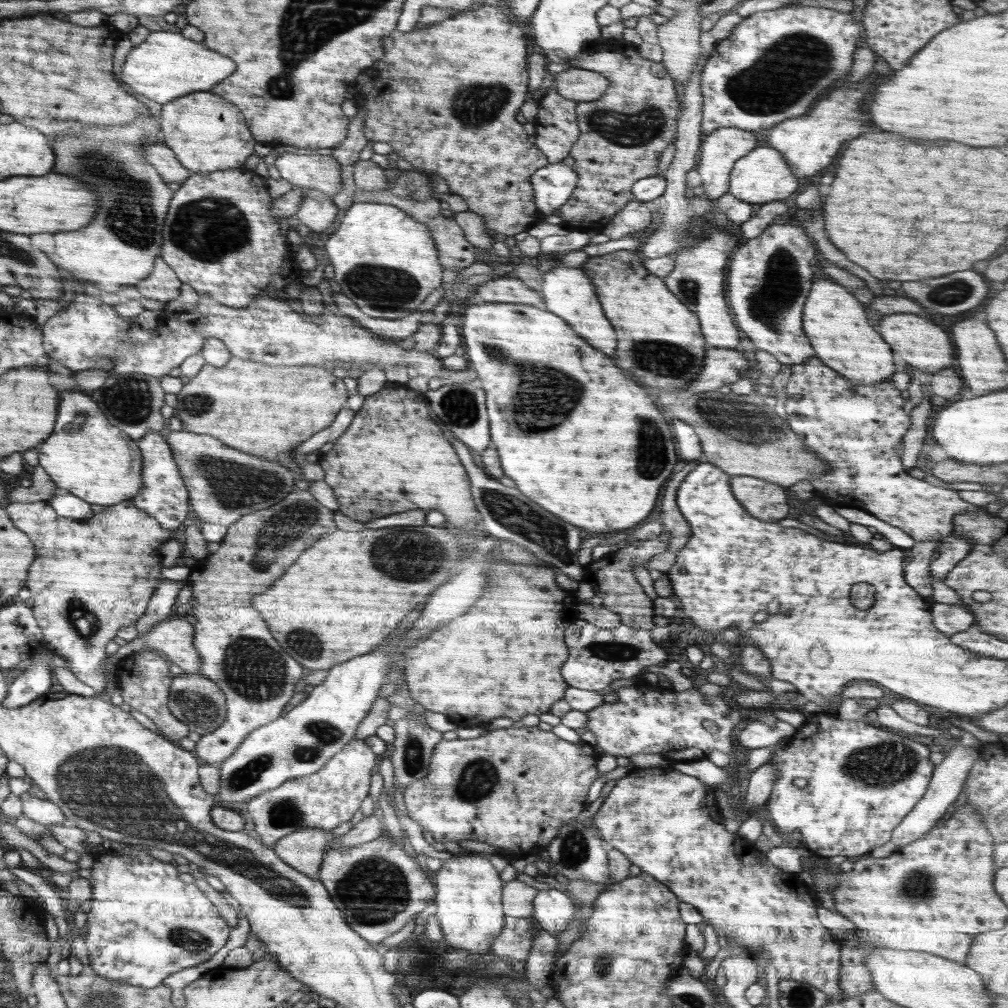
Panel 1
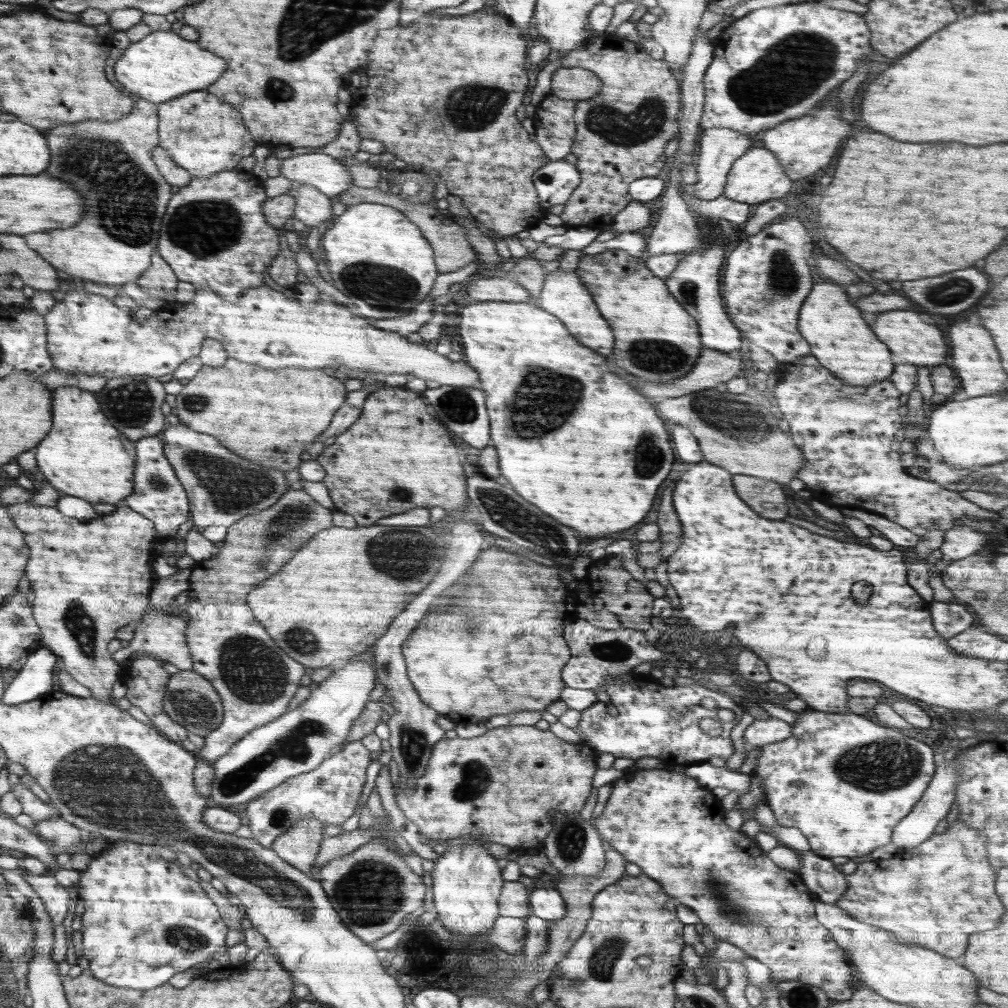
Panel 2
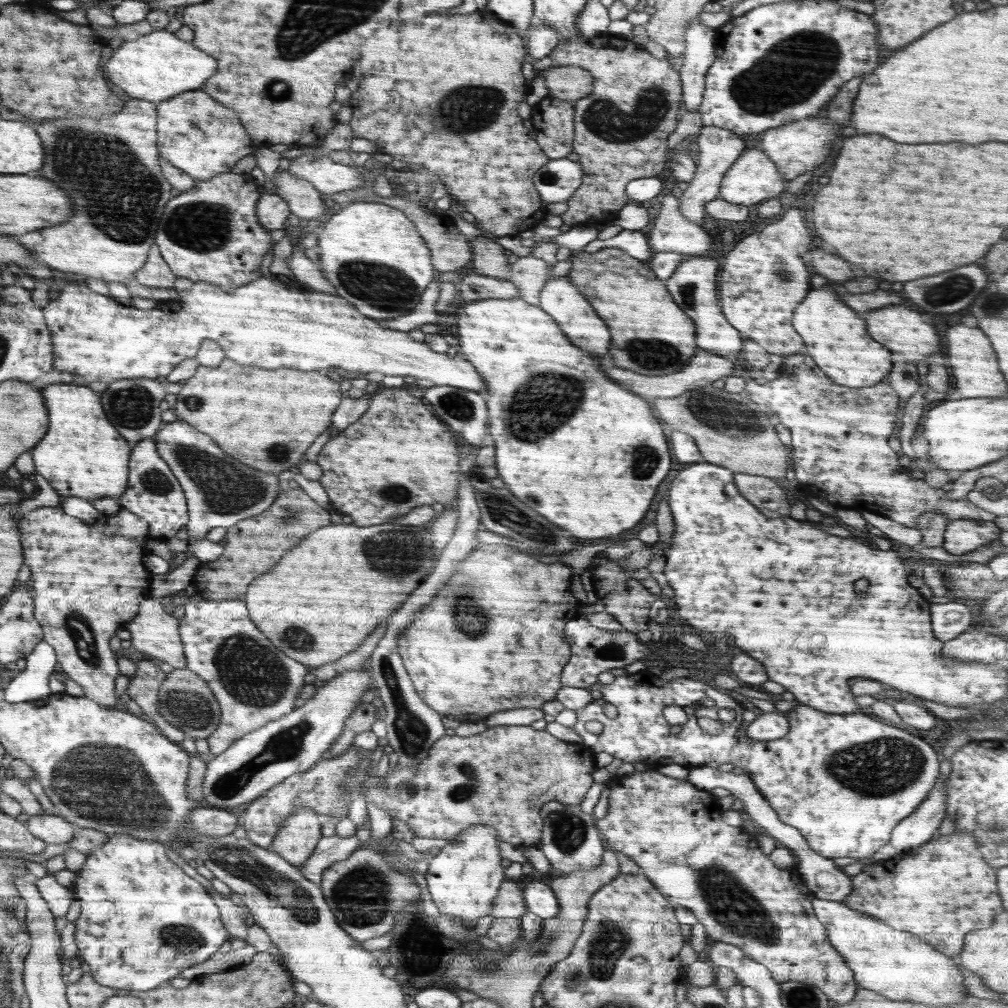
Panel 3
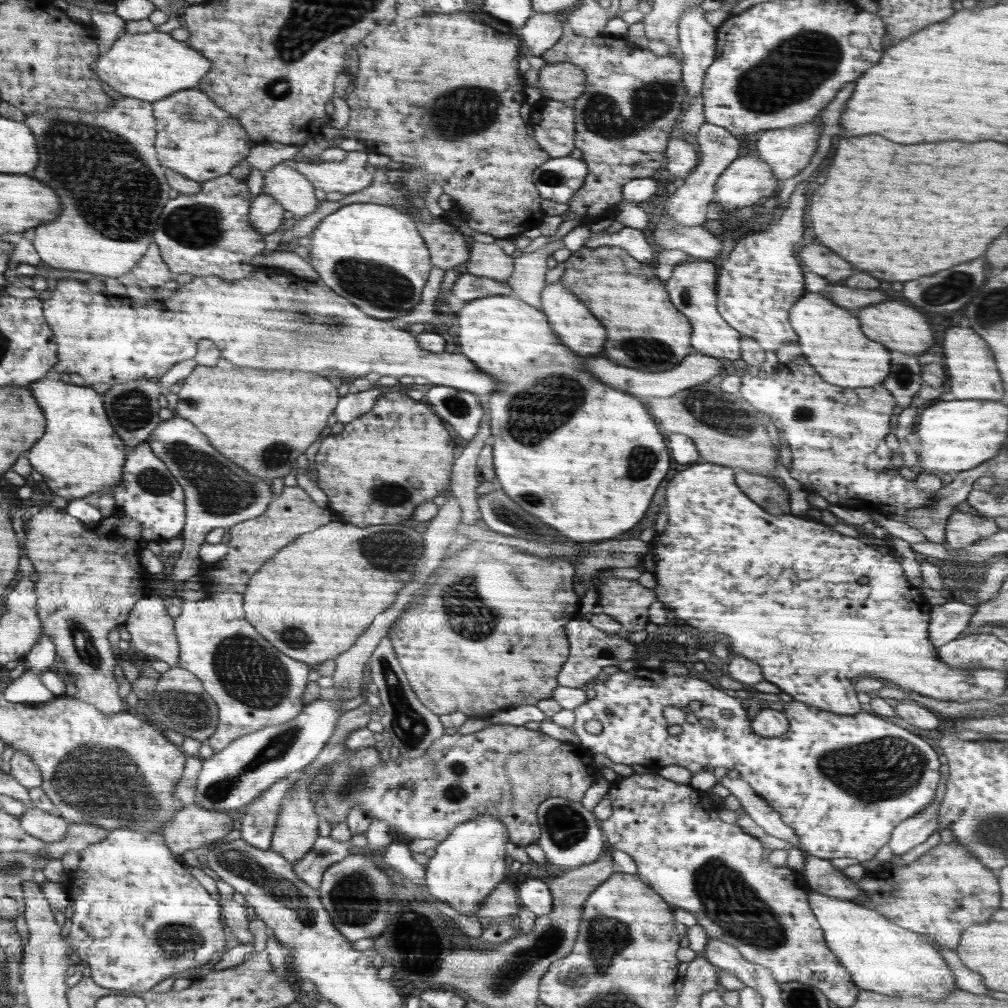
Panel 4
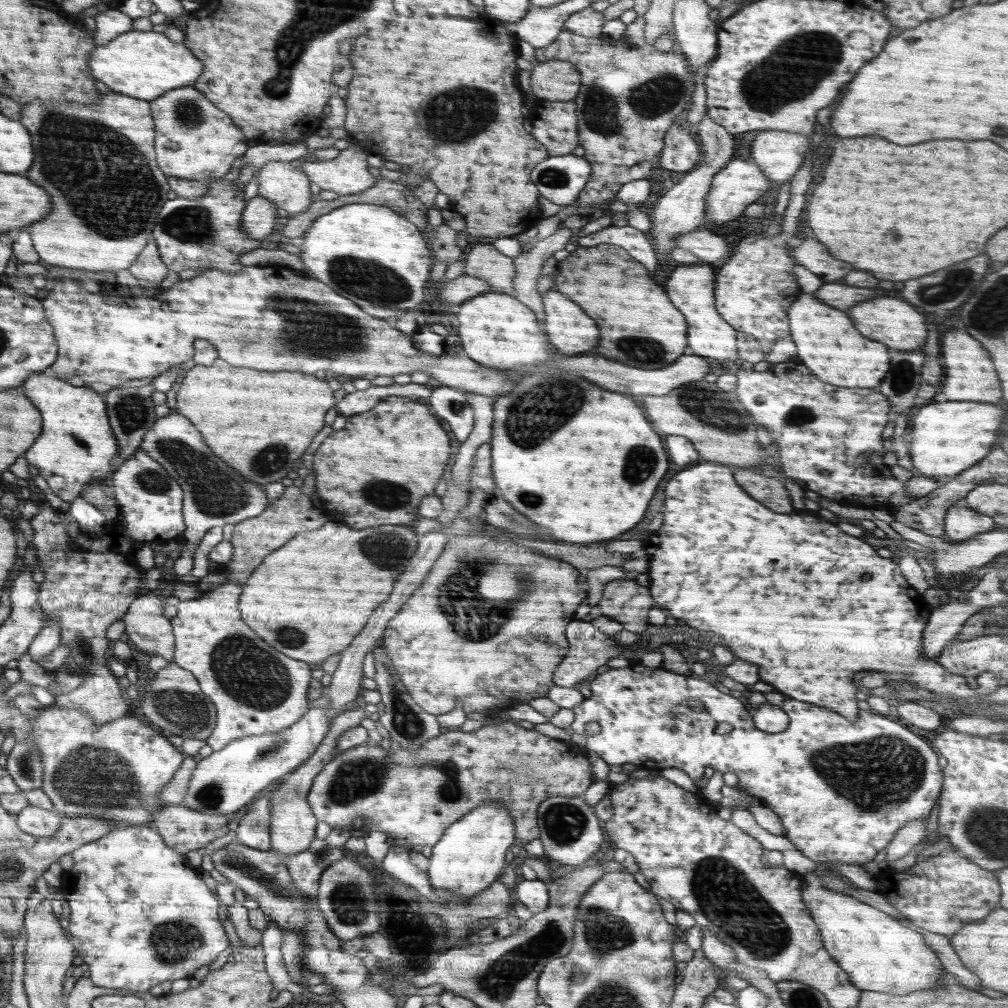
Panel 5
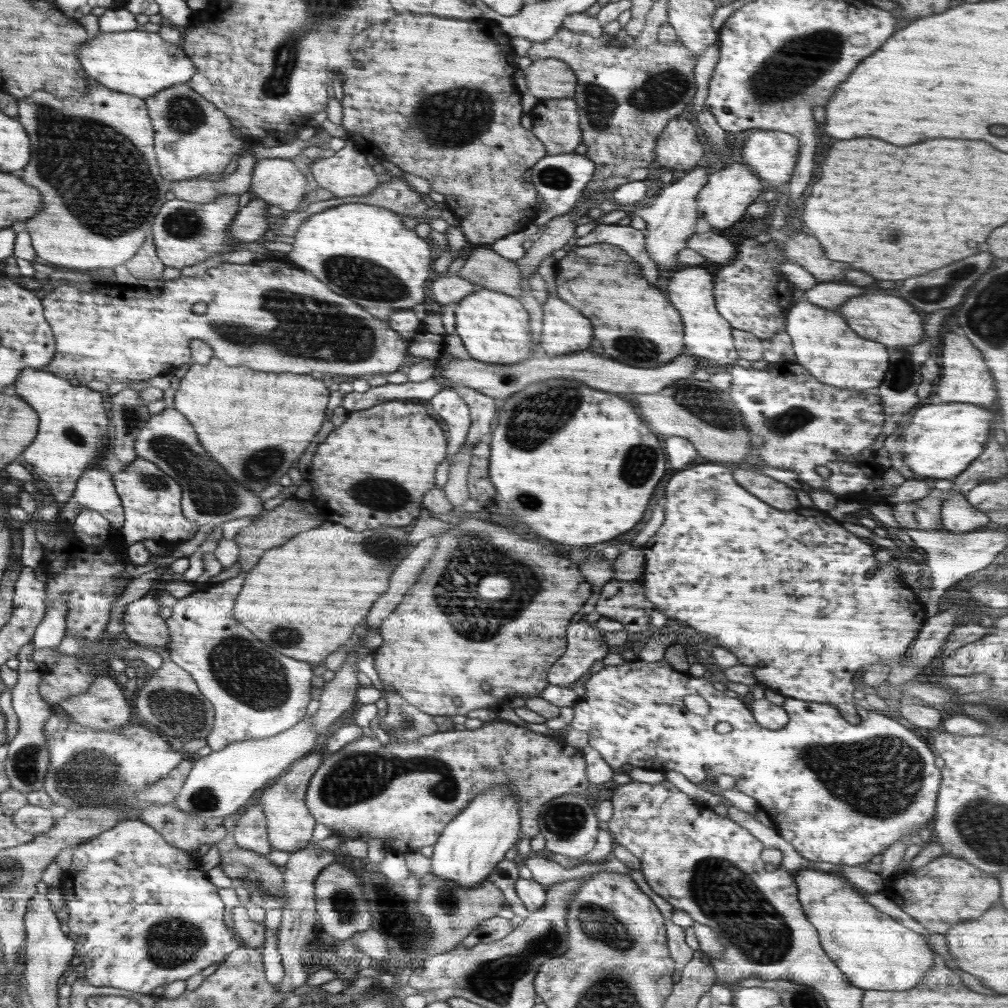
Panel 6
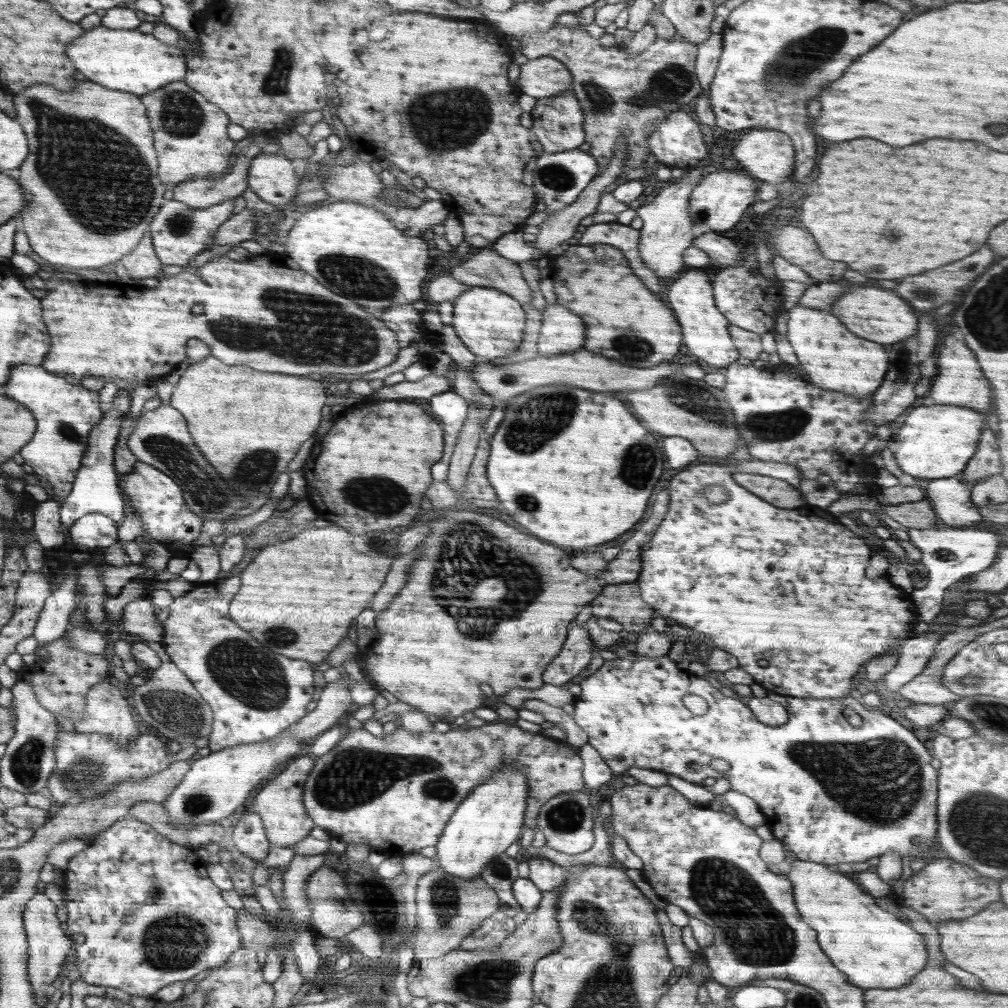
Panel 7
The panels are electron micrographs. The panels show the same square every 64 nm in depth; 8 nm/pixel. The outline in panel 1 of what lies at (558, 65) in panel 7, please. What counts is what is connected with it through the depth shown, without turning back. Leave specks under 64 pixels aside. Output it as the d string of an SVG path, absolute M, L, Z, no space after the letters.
M570 68L556 74L554 86L559 95L575 103L598 100L605 95L609 82L600 73L579 68Z

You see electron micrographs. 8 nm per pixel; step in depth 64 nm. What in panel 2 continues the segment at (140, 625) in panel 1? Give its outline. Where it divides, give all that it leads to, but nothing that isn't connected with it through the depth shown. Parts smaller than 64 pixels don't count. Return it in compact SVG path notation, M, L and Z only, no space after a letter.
M194 565L188 568L179 569L176 574L168 577L159 577L154 583L153 592L150 593L150 604L156 610L168 610L167 606L180 592L190 590L190 575Z

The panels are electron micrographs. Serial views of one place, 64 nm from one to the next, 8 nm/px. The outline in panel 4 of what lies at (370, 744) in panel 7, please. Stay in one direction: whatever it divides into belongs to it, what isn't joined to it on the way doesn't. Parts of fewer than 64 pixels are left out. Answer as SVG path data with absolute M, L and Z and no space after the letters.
M495 724L468 735L458 732L450 736L444 734L420 758L399 756L383 762L378 753L374 747L363 747L347 752L342 761L331 763L331 774L325 782L323 794L314 802L314 810L321 820L331 822L333 826L347 822L352 808L359 806L370 819L386 821L396 842L408 844L418 838L432 838L442 842L457 826L476 819L478 815L494 815L496 819L500 819L505 824L512 844L525 847L536 843L541 837L537 818L541 802L556 796L574 802L581 801L586 790L595 781L598 771L593 762L593 754L581 744L560 742L540 730L512 724Z

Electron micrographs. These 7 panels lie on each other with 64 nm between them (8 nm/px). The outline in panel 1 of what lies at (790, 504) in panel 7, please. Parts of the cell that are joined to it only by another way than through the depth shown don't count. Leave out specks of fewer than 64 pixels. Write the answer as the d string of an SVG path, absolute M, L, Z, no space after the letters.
M746 476L732 477L730 486L734 498L738 499L738 502L744 506L744 510L748 514L754 514L754 518L762 518L764 522L777 522L787 517L788 503L786 502L786 494L782 486L761 478Z

